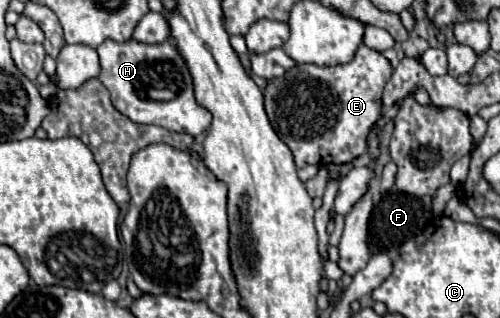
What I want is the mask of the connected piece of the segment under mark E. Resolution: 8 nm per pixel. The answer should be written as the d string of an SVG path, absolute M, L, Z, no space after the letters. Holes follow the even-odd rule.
M360 45L352 61L334 67L296 65L284 77L270 79L264 89L268 119L278 137L294 153L296 165L350 163L366 153L366 137L380 117L380 97L392 75L390 63L374 49ZM296 131L304 131L296 135ZM314 131L326 131L318 135Z

